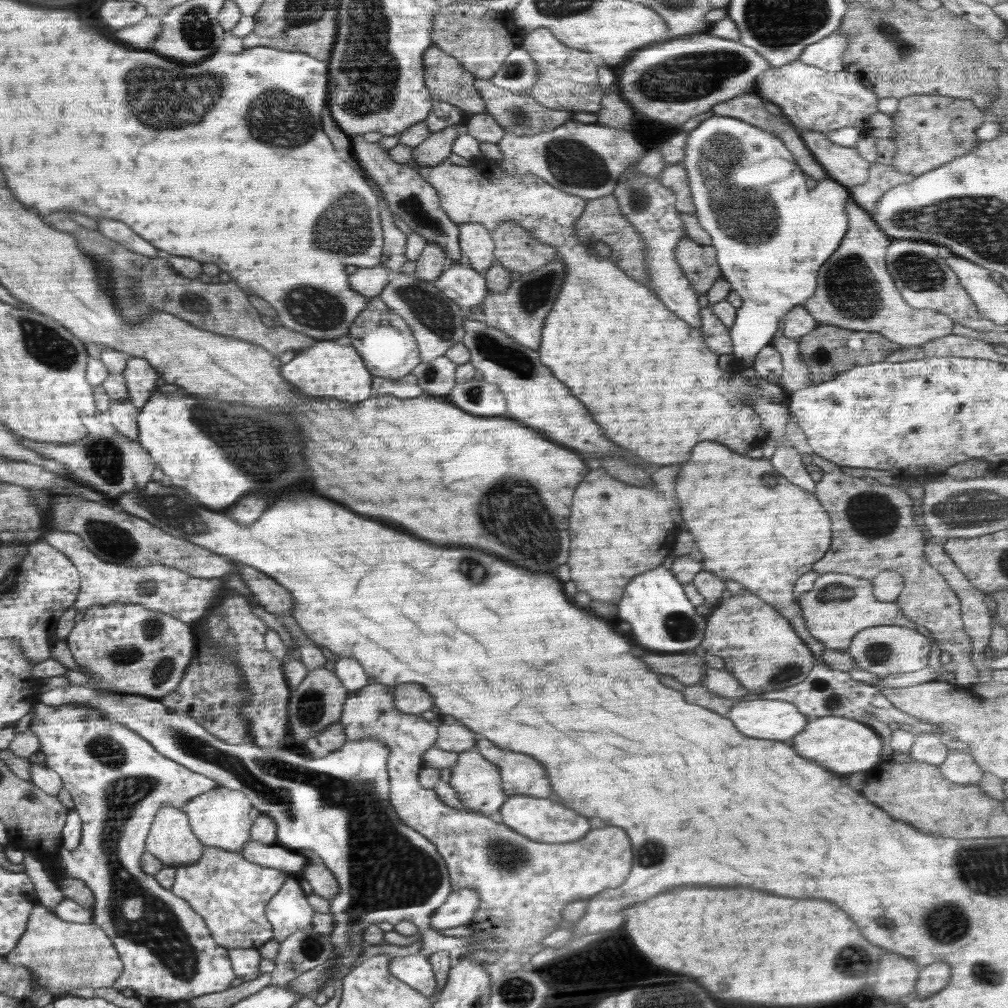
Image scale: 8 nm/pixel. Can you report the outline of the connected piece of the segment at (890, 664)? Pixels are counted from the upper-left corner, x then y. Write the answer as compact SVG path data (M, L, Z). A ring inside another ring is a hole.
M878 625L861 630L845 650L857 662L857 668L868 670L872 674L886 675L896 672L916 672L928 667L930 658L928 637L916 629L898 625Z

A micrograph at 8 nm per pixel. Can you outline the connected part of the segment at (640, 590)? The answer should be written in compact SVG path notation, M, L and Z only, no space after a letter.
M663 565L648 569L632 577L624 594L617 602L620 620L632 626L638 642L642 640L646 648L662 653L687 653L701 645L706 617L698 615L695 606L685 595L683 584L676 580L674 573Z

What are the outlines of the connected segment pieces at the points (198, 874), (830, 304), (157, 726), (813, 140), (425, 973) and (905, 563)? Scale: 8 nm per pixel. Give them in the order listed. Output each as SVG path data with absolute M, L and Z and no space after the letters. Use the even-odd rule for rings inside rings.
M207 847L196 862L175 867L175 879L170 890L186 900L196 914L203 916L212 938L220 946L258 949L273 939L272 925L264 909L290 876L283 870L246 860L240 853Z
M850 196L846 201L848 216L848 232L838 250L832 253L818 272L817 287L814 294L803 304L818 324L834 325L849 331L879 332L887 340L898 344L901 348L926 345L926 343L952 334L955 322L945 314L912 308L895 287L886 269L886 250L890 238L884 235L878 224L870 218L868 211L860 208Z
M68 685L68 687L60 687L48 690L48 692L42 694L40 697L40 702L46 704L47 706L62 706L62 704L76 704L76 706L86 706L90 707L90 710L100 710L104 714L104 718L108 720L116 721L118 724L126 725L127 728L134 730L141 737L144 737L151 746L161 755L166 756L169 760L174 760L176 763L183 765L185 768L192 769L192 772L197 772L202 774L217 782L219 786L224 786L236 791L242 791L246 798L252 803L254 808L257 808L261 814L268 815L269 818L273 818L274 823L277 826L277 840L278 844L282 844L284 847L290 848L291 850L301 850L301 849L310 849L314 851L320 858L323 860L323 864L327 866L328 870L336 877L338 881L340 892L331 900L330 914L333 916L334 928L332 932L328 934L328 938L333 946L332 957L328 962L332 962L332 971L331 977L325 986L333 984L336 980L342 980L342 976L346 976L350 971L360 963L359 957L364 950L366 944L363 942L363 932L367 926L371 924L379 925L381 922L390 922L391 924L396 924L401 920L412 921L418 928L419 932L424 932L424 930L430 930L430 919L432 913L442 906L446 902L448 895L451 894L451 884L449 881L449 870L447 869L447 864L444 862L442 855L437 851L437 846L432 844L425 836L422 836L419 832L416 832L413 828L410 828L405 823L402 824L396 816L396 811L391 805L389 790L390 790L390 779L387 769L388 757L390 757L390 750L384 748L384 743L374 739L356 739L344 741L344 746L330 752L324 756L316 755L316 758L305 759L300 755L294 754L294 746L302 748L303 745L297 745L296 740L293 736L286 735L285 746L287 749L272 749L272 748L261 748L257 744L228 744L223 740L220 740L217 736L214 736L196 723L196 720L190 719L190 717L185 715L180 715L179 713L174 713L173 711L167 709L156 699L150 699L148 697L140 695L126 695L107 692L106 689L94 690L86 686L75 686Z
M800 131L800 135L830 179L847 188L867 182L871 163L860 156L855 146L840 146L818 131Z
M420 953L392 958L389 964L392 976L415 988L424 996L432 997L436 992L437 982L432 972L428 957Z
M816 453L810 454L806 460L823 470L822 480L815 484L814 493L831 518L831 545L826 554L814 563L812 571L816 571L819 576L826 573L844 573L869 581L882 571L898 572L903 578L903 589L896 600L901 611L912 622L930 630L938 648L944 652L949 652L952 660L958 664L954 671L957 685L962 688L972 687L980 674L977 668L972 666L973 646L969 634L963 627L959 598L940 572L927 561L923 547L926 540L921 531L921 523L914 517L913 499L906 492L908 487L924 487L930 478L922 477L918 480L908 480L908 482L900 481L898 485L883 486L875 480L848 476L842 473L837 464Z

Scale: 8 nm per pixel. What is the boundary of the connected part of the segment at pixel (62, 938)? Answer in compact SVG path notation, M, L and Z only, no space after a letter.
M42 904L33 908L27 930L6 959L10 964L26 967L35 984L50 993L82 987L112 987L123 973L122 958L103 928L94 922L80 924L60 920Z

